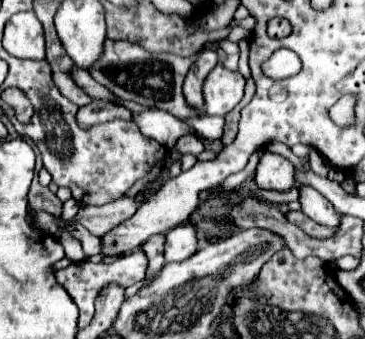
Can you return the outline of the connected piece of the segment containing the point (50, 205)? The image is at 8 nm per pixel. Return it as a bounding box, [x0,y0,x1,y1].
[28,150,62,216]

